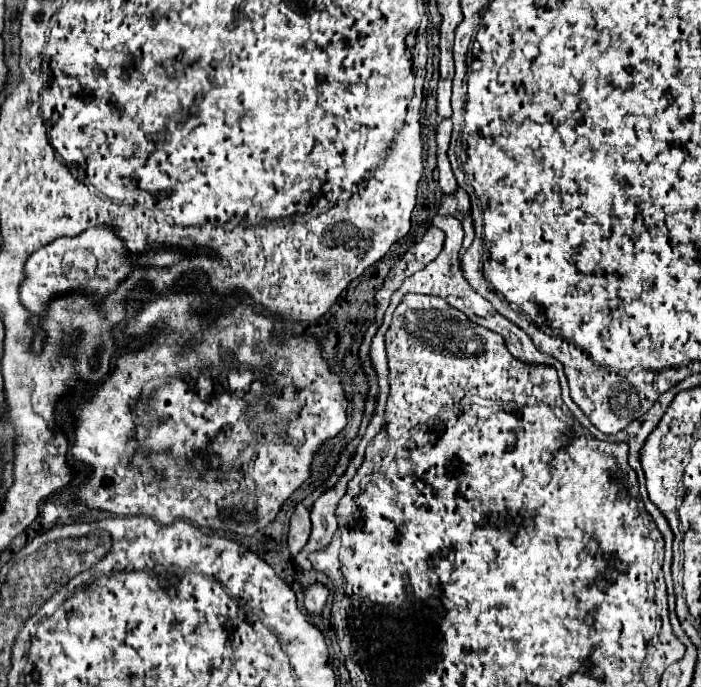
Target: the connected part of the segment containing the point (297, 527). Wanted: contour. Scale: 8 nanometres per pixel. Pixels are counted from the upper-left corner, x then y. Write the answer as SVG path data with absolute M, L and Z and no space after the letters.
M321 484L319 488L315 488L303 502L299 502L295 506L295 512L291 516L291 522L289 522L289 534L287 534L287 546L289 546L289 552L291 556L295 556L307 542L309 534L311 534L311 520L309 520L309 512L311 512L311 504L321 496L321 492L325 490L327 486Z

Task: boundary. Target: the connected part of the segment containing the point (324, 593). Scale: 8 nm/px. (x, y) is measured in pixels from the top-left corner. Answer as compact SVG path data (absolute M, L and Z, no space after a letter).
M311 584L305 590L305 608L311 614L319 614L327 602L327 596L329 596L329 590L323 584Z

